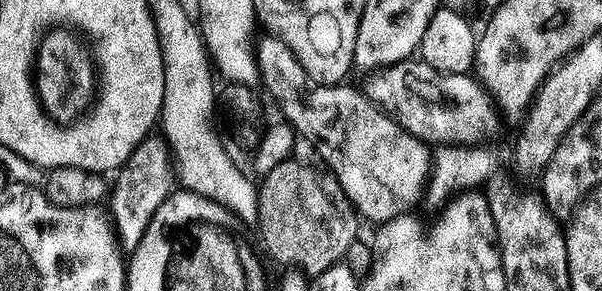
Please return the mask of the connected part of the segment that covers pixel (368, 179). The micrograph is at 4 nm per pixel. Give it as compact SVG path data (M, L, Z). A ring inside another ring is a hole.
M273 35L266 38L256 46L255 62L260 69L260 80L273 96L270 98L289 109L289 117L293 117L309 137L317 137L321 153L341 174L346 189L365 213L377 217L377 221L389 221L389 217L397 217L397 213L407 213L419 200L427 168L420 136L412 137L408 128L397 129L397 125L389 125L381 113L373 113L373 103L364 92L356 93L348 87L311 88L309 74L287 43Z

